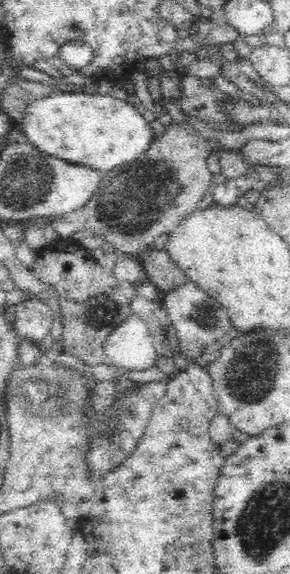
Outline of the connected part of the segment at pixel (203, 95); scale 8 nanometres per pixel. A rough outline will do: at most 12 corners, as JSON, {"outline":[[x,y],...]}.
{"outline":[[182,74],[181,109],[197,117],[226,119],[226,95],[210,79]]}

